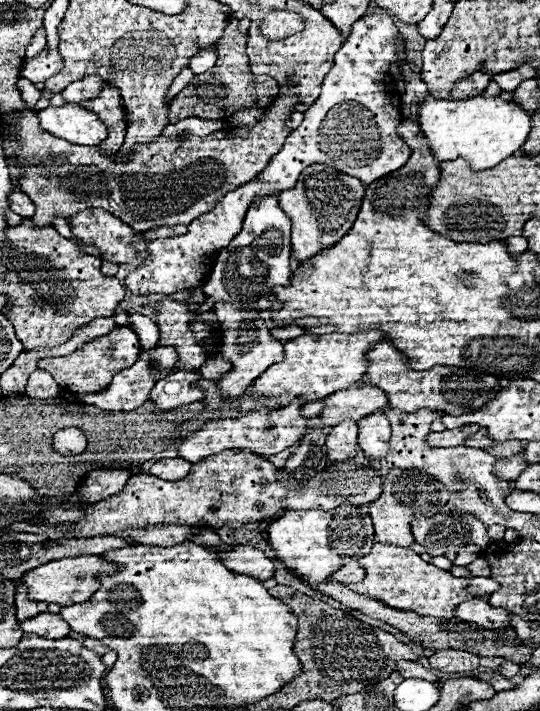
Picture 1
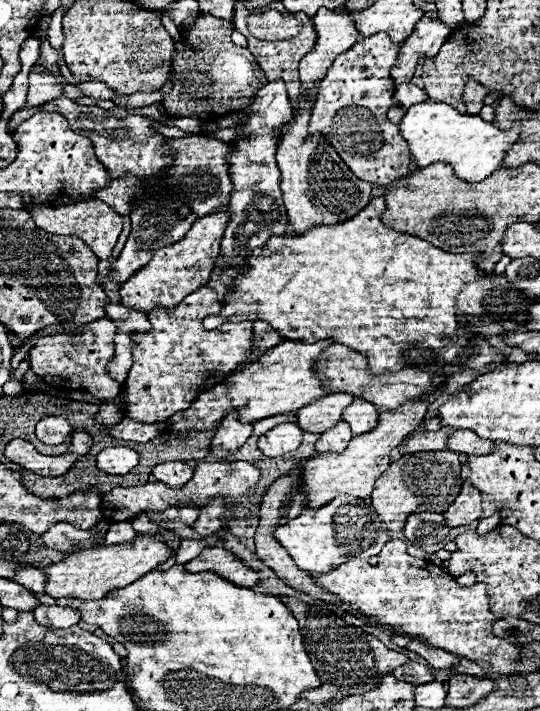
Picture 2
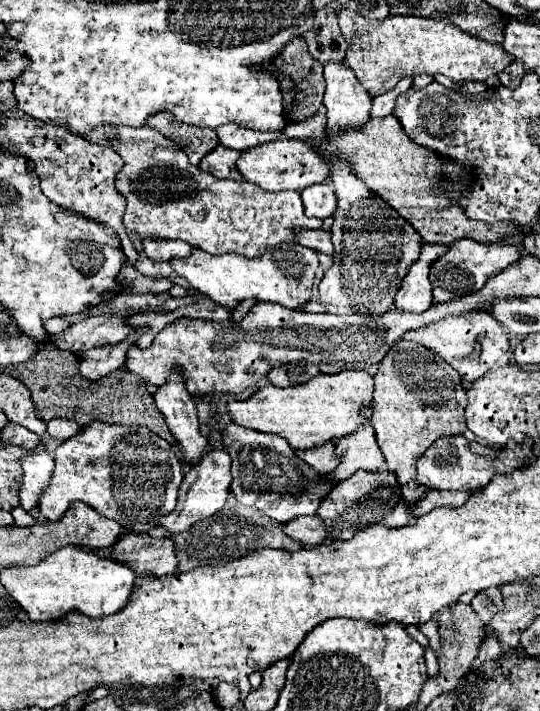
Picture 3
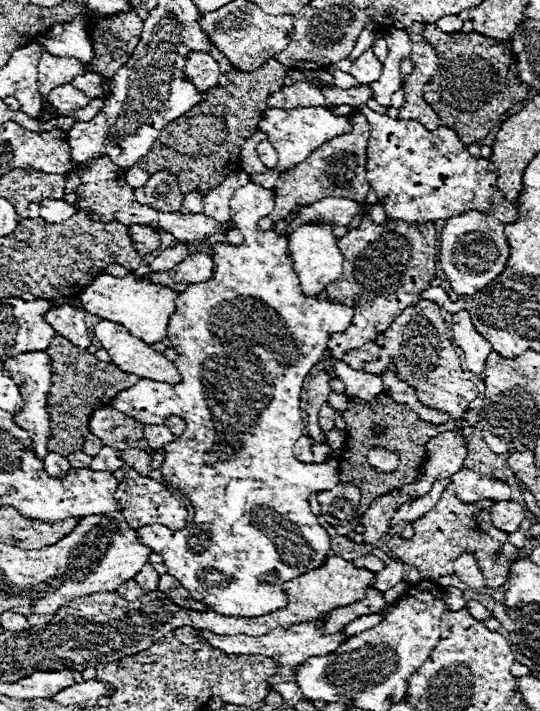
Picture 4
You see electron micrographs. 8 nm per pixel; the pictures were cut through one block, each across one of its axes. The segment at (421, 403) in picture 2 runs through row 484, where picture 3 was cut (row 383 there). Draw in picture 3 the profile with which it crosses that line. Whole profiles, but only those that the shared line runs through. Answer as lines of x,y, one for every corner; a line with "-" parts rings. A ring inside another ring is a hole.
342,370
338,374
318,374
316,378
290,386
276,388
266,384
248,400
230,400
226,410
232,422
266,434
282,436
294,450
320,446
332,438
342,438
354,432
372,416
374,378
366,370

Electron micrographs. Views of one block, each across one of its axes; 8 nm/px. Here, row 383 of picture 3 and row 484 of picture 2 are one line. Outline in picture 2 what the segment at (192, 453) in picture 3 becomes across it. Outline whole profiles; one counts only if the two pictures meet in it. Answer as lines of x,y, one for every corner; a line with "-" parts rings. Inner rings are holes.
164,462
164,464
158,464
152,468
152,476
158,482
168,484
170,488
184,486
192,478
192,472
194,472
194,468
188,466
186,462

